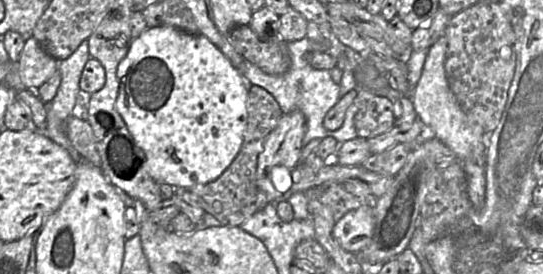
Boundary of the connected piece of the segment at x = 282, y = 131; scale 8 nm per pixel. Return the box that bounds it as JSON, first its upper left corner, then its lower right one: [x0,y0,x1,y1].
[257,110,306,203]

